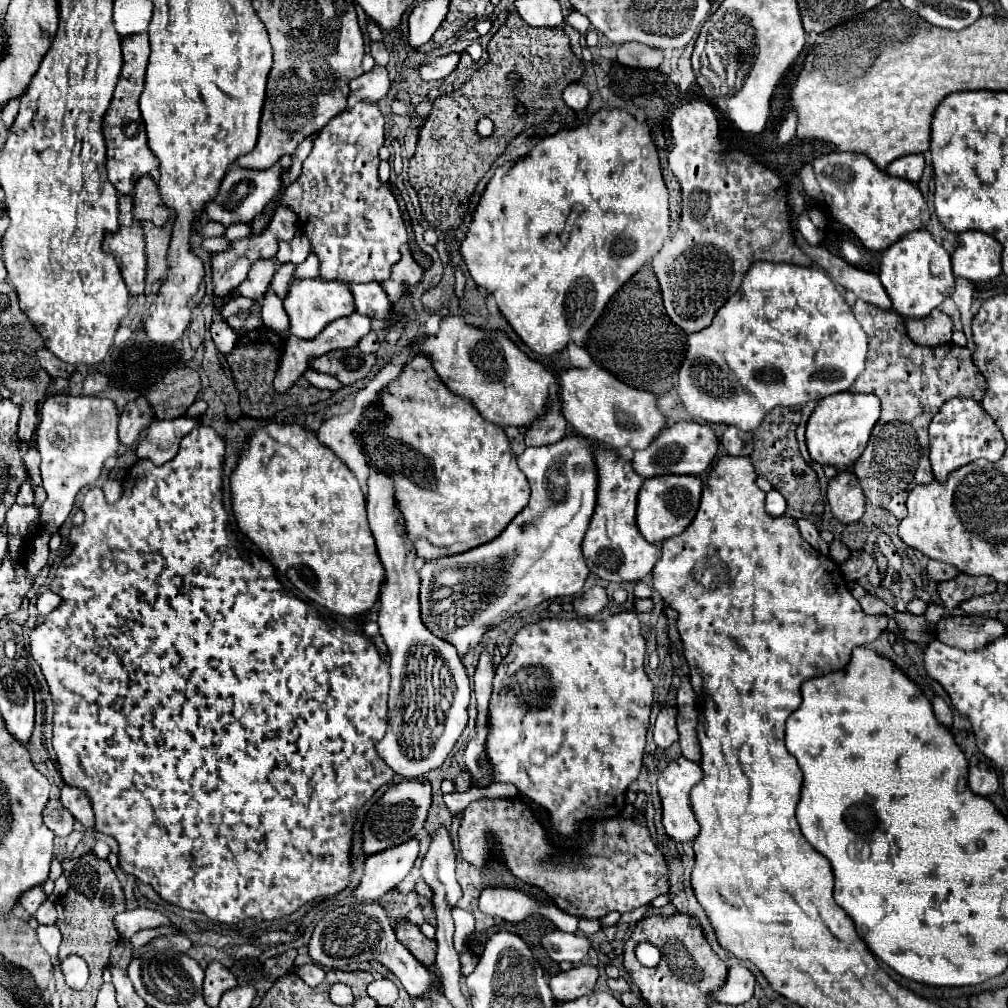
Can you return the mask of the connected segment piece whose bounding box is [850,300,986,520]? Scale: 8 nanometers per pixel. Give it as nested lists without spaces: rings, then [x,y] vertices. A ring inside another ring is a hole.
[[[856,300],[852,312],[868,334],[868,356],[864,372],[850,390],[876,394],[882,402],[880,420],[852,470],[866,498],[902,520],[906,516],[906,498],[910,490],[916,484],[934,480],[928,460],[928,424],[932,416],[954,396],[968,396],[980,402],[982,394],[986,394],[986,378],[978,374],[968,348],[952,342],[940,346],[920,346],[912,342],[906,334],[904,318],[894,310],[880,310]]]

